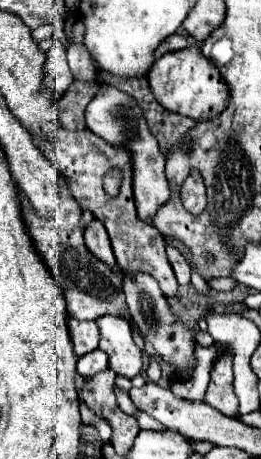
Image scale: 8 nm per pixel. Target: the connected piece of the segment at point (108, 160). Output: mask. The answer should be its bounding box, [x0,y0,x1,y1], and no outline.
[54,82,178,298]

